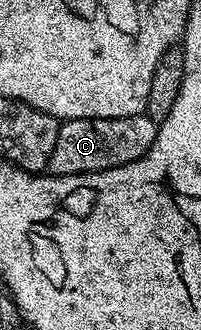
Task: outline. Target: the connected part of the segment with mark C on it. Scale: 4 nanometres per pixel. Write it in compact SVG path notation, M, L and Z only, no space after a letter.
M145 114L115 120L112 118L63 120L58 126L56 144L52 146L49 171L55 176L75 176L124 166L143 156L152 146L157 133L158 124Z

